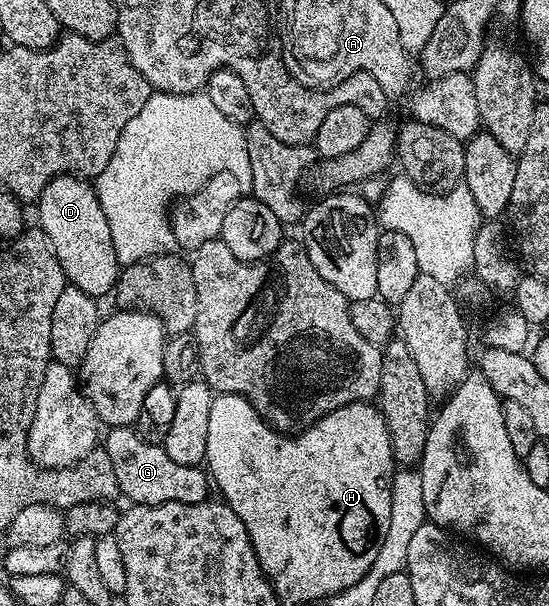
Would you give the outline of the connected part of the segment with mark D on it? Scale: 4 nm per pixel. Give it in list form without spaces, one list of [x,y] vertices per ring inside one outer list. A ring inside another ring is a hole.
[[[61,174],[40,192],[36,209],[37,225],[45,232],[56,260],[60,260],[67,283],[96,299],[101,299],[102,294],[109,295],[118,283],[120,263],[112,244],[112,231],[108,229],[108,216],[104,216],[104,208],[100,208],[97,189],[76,174]]]

